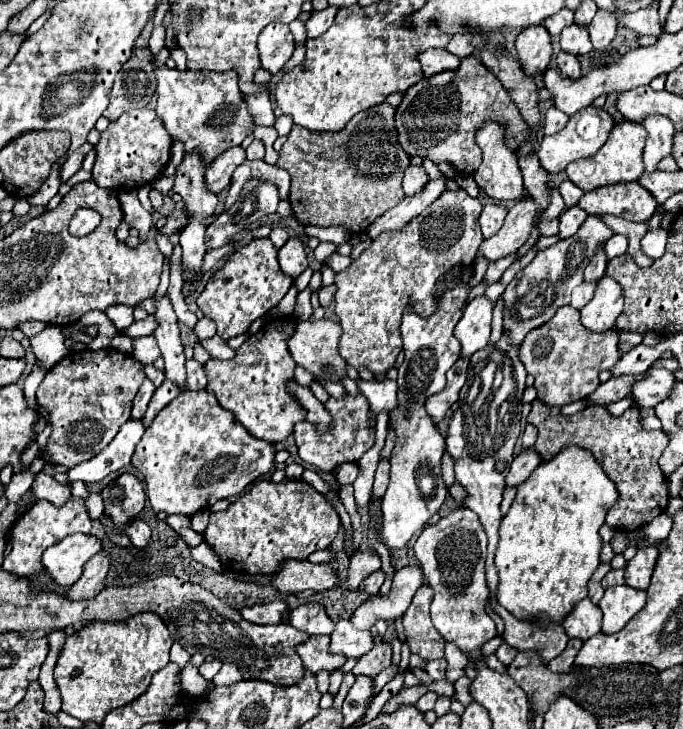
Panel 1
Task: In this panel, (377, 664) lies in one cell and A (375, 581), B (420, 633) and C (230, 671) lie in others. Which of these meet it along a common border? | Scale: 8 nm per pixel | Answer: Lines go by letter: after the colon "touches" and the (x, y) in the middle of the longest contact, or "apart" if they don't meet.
A: apart
B: apart
C: apart

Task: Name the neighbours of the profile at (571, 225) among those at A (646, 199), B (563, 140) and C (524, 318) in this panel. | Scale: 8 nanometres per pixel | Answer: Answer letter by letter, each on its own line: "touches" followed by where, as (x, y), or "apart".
A: touches (583, 209)
B: apart
C: touches (576, 230)

